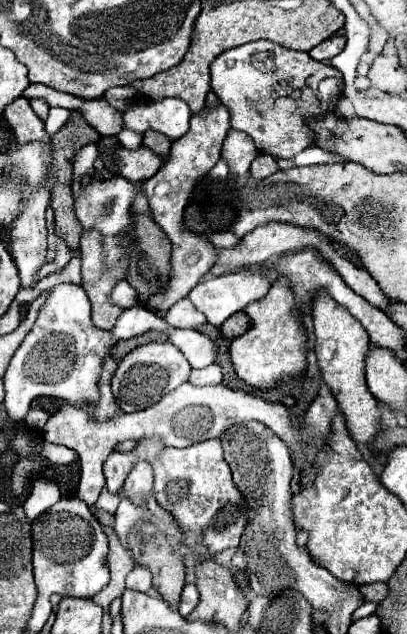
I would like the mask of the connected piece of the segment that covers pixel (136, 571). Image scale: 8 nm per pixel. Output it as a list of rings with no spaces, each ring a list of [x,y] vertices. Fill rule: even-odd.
[[[136,565],[136,567],[128,573],[128,577],[126,577],[126,587],[132,589],[132,591],[148,593],[148,591],[150,591],[150,585],[152,585],[152,573],[150,573],[146,567]]]

